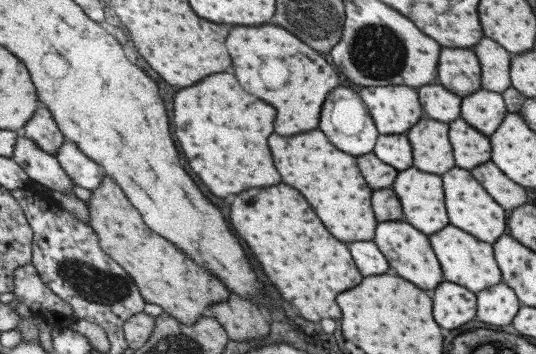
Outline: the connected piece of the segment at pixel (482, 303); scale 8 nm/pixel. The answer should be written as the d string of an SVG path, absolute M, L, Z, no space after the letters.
M499 283L477 292L477 319L491 325L509 325L520 303L513 291Z

